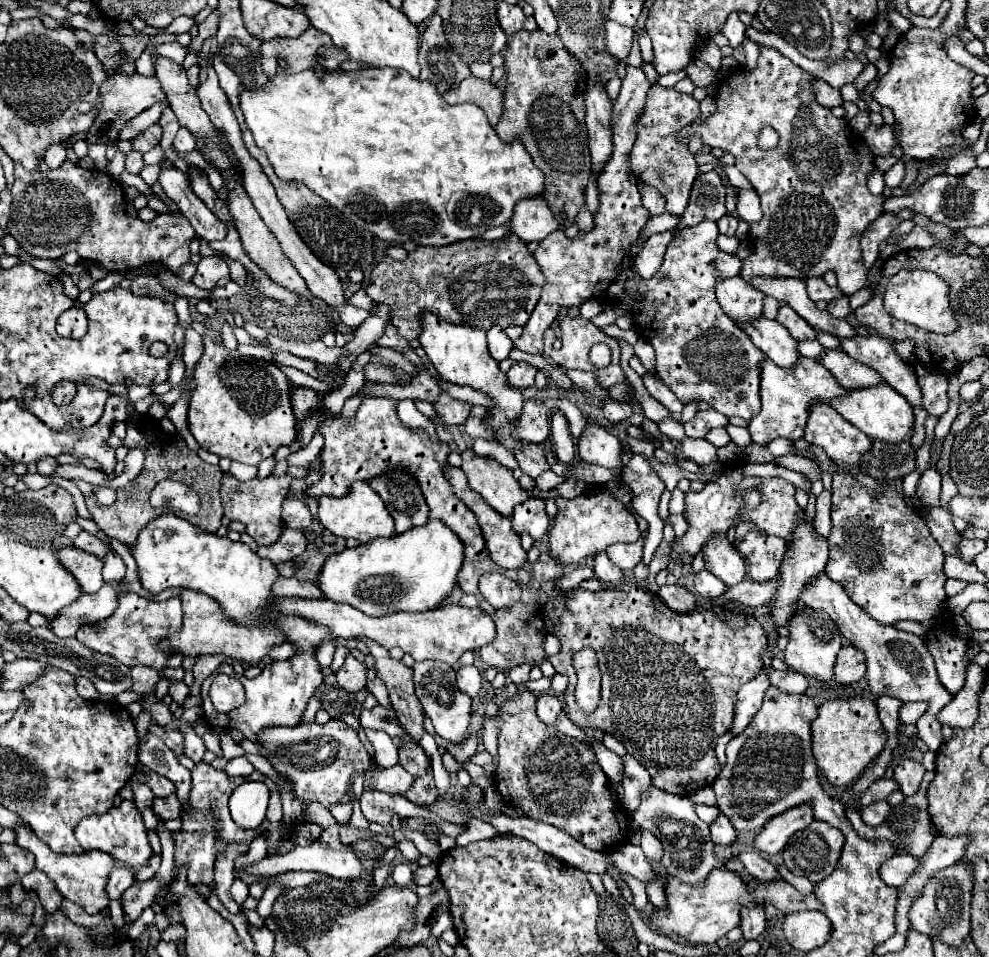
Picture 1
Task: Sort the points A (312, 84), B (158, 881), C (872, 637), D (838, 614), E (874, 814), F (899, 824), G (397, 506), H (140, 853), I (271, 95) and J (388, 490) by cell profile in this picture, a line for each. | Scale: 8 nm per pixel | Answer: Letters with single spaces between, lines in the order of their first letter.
A I
B
C D
E
F
G J
H

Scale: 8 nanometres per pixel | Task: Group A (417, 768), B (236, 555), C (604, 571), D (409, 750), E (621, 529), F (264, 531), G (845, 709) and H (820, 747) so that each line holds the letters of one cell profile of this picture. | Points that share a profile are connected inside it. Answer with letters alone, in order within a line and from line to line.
A D
B
C
E
F
G H

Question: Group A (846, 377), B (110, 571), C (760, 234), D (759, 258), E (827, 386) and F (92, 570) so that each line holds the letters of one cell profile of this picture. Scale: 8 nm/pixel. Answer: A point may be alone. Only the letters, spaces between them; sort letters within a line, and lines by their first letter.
A
B
C D
E
F

